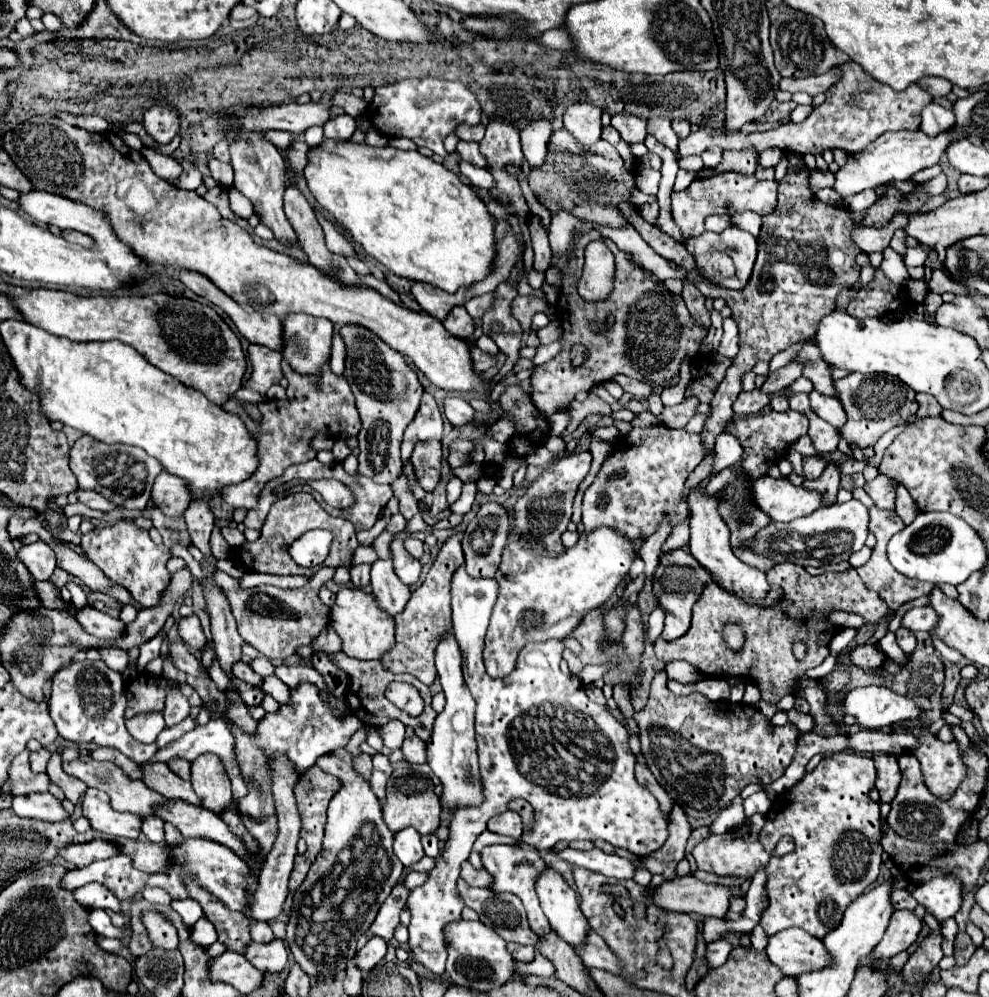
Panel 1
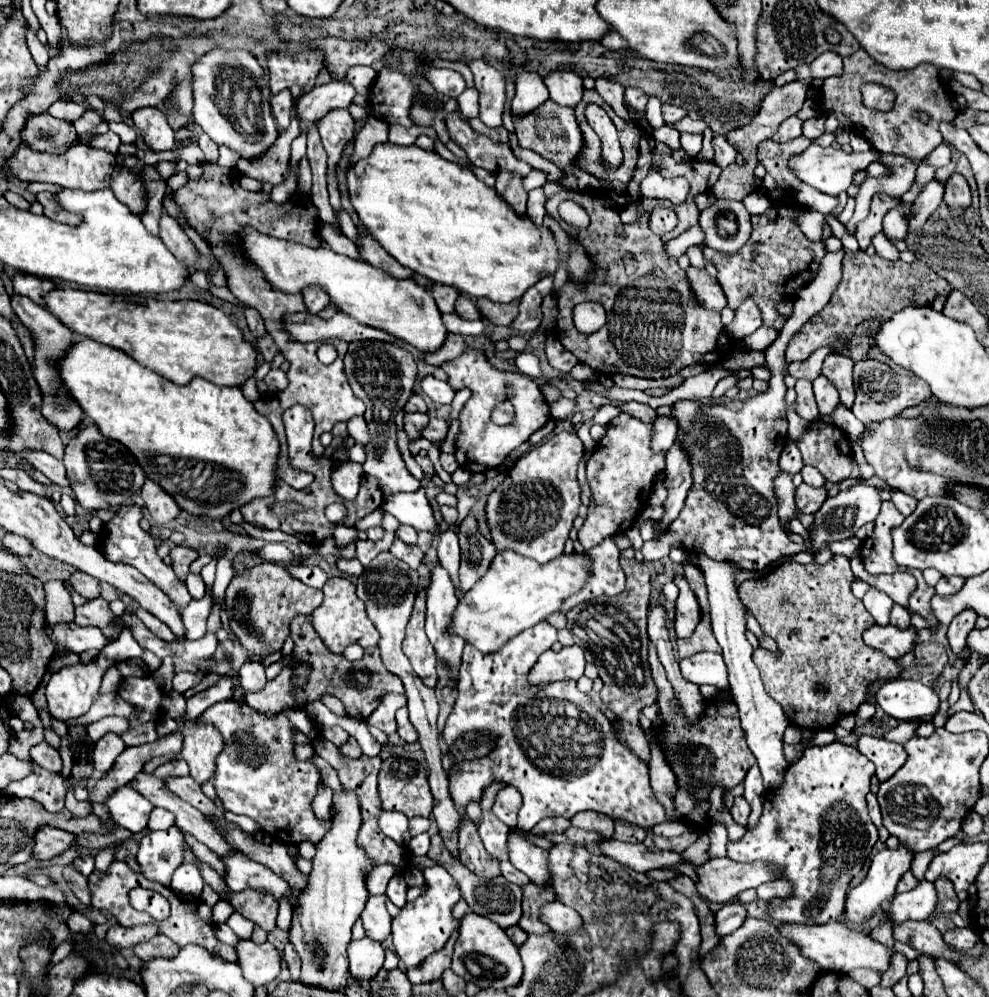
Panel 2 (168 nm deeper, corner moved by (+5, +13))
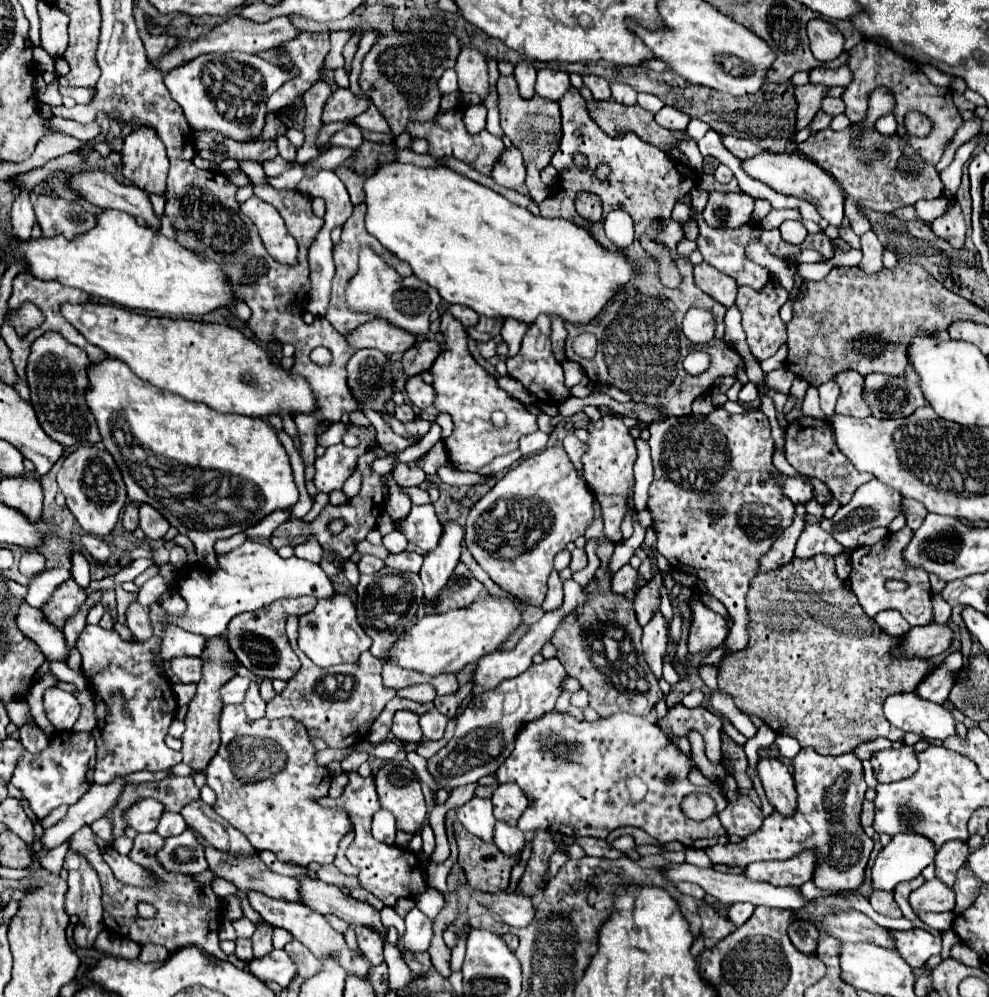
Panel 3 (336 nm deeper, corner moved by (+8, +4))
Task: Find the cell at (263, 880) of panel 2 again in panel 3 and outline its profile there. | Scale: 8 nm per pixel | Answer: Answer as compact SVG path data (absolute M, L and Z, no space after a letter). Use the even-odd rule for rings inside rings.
M256 891L248 893L248 899L250 899L250 905L264 917L266 923L270 923L274 927L286 929L294 939L302 941L318 959L336 959L348 975L356 975L356 977L364 975L366 977L370 973L370 963L366 961L366 957L360 951L352 951L346 945L344 935L338 933L338 931L334 931L320 913L314 913L310 907L306 907L302 903L292 903L292 901L282 901L282 899L270 899L264 893L256 893Z

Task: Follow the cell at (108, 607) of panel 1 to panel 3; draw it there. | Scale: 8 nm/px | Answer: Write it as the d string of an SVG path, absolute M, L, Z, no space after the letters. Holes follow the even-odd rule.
M68 579L52 593L50 601L42 605L42 613L56 629L62 629L62 625L82 607L84 601L86 601L84 589L74 579Z

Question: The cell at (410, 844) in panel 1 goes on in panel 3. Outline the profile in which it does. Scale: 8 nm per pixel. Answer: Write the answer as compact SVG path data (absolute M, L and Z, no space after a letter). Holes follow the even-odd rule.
M380 809L374 815L372 829L374 829L374 839L378 839L378 841L382 841L386 845L392 845L394 843L394 837L396 837L396 821L394 821L394 815L390 811Z

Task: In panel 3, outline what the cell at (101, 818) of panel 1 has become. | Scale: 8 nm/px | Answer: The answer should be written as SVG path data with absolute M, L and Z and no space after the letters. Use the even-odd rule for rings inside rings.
M142 799L136 805L132 805L124 813L124 817L128 821L128 827L134 827L138 833L148 833L148 831L156 831L162 813L164 813L164 805L160 801Z

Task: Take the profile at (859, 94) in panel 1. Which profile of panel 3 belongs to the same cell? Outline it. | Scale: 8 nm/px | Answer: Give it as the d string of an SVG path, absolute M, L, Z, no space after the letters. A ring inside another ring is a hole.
M862 41L858 43L858 47L854 47L850 51L850 59L848 59L848 67L854 73L854 81L846 87L846 93L842 95L844 103L846 103L846 115L852 123L860 123L866 117L866 105L868 105L868 97L874 89L878 87L886 87L892 91L894 95L894 115L898 119L898 133L904 135L906 133L906 125L904 125L904 117L908 111L918 111L922 115L926 115L932 123L932 131L926 137L910 137L910 145L922 155L922 159L926 163L936 165L944 153L944 149L948 147L948 143L952 141L954 133L958 131L958 127L962 125L962 117L956 109L956 105L952 103L952 91L946 87L936 87L930 83L930 79L918 69L916 63L908 61L906 57L902 57L900 53L876 45L872 41Z

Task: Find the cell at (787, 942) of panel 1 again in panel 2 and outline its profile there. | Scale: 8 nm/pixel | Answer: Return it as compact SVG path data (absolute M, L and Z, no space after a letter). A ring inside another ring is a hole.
M781 922L777 930L781 932L781 936L785 936L785 940L791 940L791 944L799 948L801 956L807 956L807 960L817 962L827 972L837 970L845 974L853 968L871 968L883 974L889 968L889 960L893 956L893 950L889 950L887 946L871 940L867 934L853 930L841 922L831 922L831 924L821 924L821 926Z

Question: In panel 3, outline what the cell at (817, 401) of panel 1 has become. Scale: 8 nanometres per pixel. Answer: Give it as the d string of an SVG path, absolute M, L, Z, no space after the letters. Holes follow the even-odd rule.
M828 381L824 385L818 387L820 391L820 405L822 405L822 411L826 415L834 413L834 405L836 405L836 399L838 399L838 393L840 393L840 387L836 381Z

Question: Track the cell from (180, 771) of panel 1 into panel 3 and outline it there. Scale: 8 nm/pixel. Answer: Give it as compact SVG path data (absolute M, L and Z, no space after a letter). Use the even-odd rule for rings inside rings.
M166 777L158 783L140 783L140 785L126 785L124 791L120 793L114 809L106 813L108 819L112 819L112 837L118 839L124 835L124 829L128 827L126 821L122 821L122 813L134 805L140 799L154 797L166 805L168 811L180 811L186 807L190 801L200 799L200 789L194 785L192 777Z

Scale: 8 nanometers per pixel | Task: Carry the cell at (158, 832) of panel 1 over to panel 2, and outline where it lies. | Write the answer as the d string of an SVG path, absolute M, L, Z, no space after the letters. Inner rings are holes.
M153 808L147 828L149 830L165 830L165 828L171 828L173 824L175 824L175 816L171 812L167 812L163 808Z

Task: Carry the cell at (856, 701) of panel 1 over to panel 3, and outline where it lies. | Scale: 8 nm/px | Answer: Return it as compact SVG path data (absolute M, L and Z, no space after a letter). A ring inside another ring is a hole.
M898 693L884 703L886 719L902 729L922 735L922 739L938 739L956 735L956 721L950 711L932 701L920 699L914 693Z

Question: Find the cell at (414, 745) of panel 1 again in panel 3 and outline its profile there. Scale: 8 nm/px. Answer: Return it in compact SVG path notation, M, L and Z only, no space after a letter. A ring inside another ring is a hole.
M408 709L396 711L394 721L392 721L392 733L398 739L404 739L408 743L410 741L422 741L422 729L418 723L418 715L408 711Z

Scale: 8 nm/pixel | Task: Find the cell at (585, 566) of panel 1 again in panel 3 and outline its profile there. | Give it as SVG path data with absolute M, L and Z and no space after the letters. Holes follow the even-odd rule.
M480 595L470 607L448 611L442 615L426 615L408 627L402 637L388 649L386 661L400 667L426 673L430 677L440 673L456 673L464 665L478 661L492 653L502 641L506 641L522 623L522 615L516 599L496 599L492 595Z

